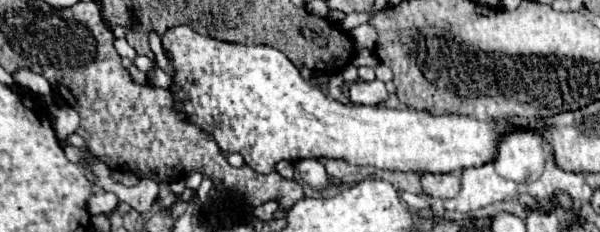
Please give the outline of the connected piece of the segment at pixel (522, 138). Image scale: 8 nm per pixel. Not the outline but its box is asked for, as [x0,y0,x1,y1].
[495,130,547,184]

